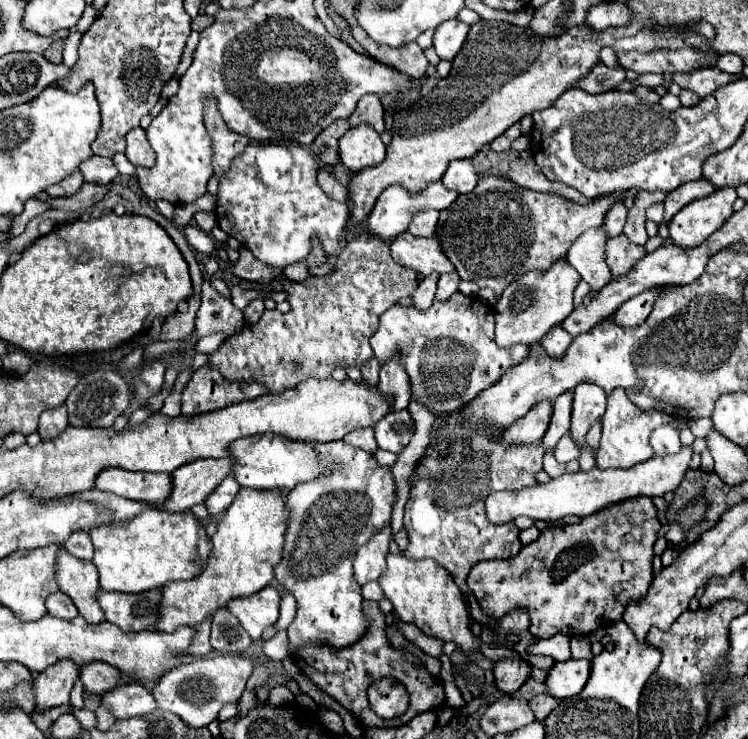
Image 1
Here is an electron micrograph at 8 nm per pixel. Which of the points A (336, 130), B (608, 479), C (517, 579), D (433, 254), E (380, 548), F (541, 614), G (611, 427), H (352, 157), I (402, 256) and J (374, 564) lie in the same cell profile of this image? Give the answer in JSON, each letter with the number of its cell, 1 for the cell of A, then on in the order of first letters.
{"A":1,"B":2,"C":3,"D":4,"E":5,"F":3,"G":6,"H":7,"I":4,"J":5}

